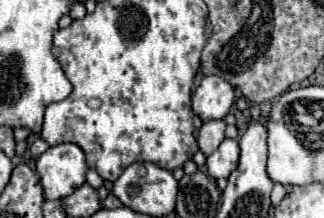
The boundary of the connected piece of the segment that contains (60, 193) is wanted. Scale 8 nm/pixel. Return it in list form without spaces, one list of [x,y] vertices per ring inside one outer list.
[[[75,143],[49,147],[37,159],[45,199],[65,199],[85,183],[85,155]]]

